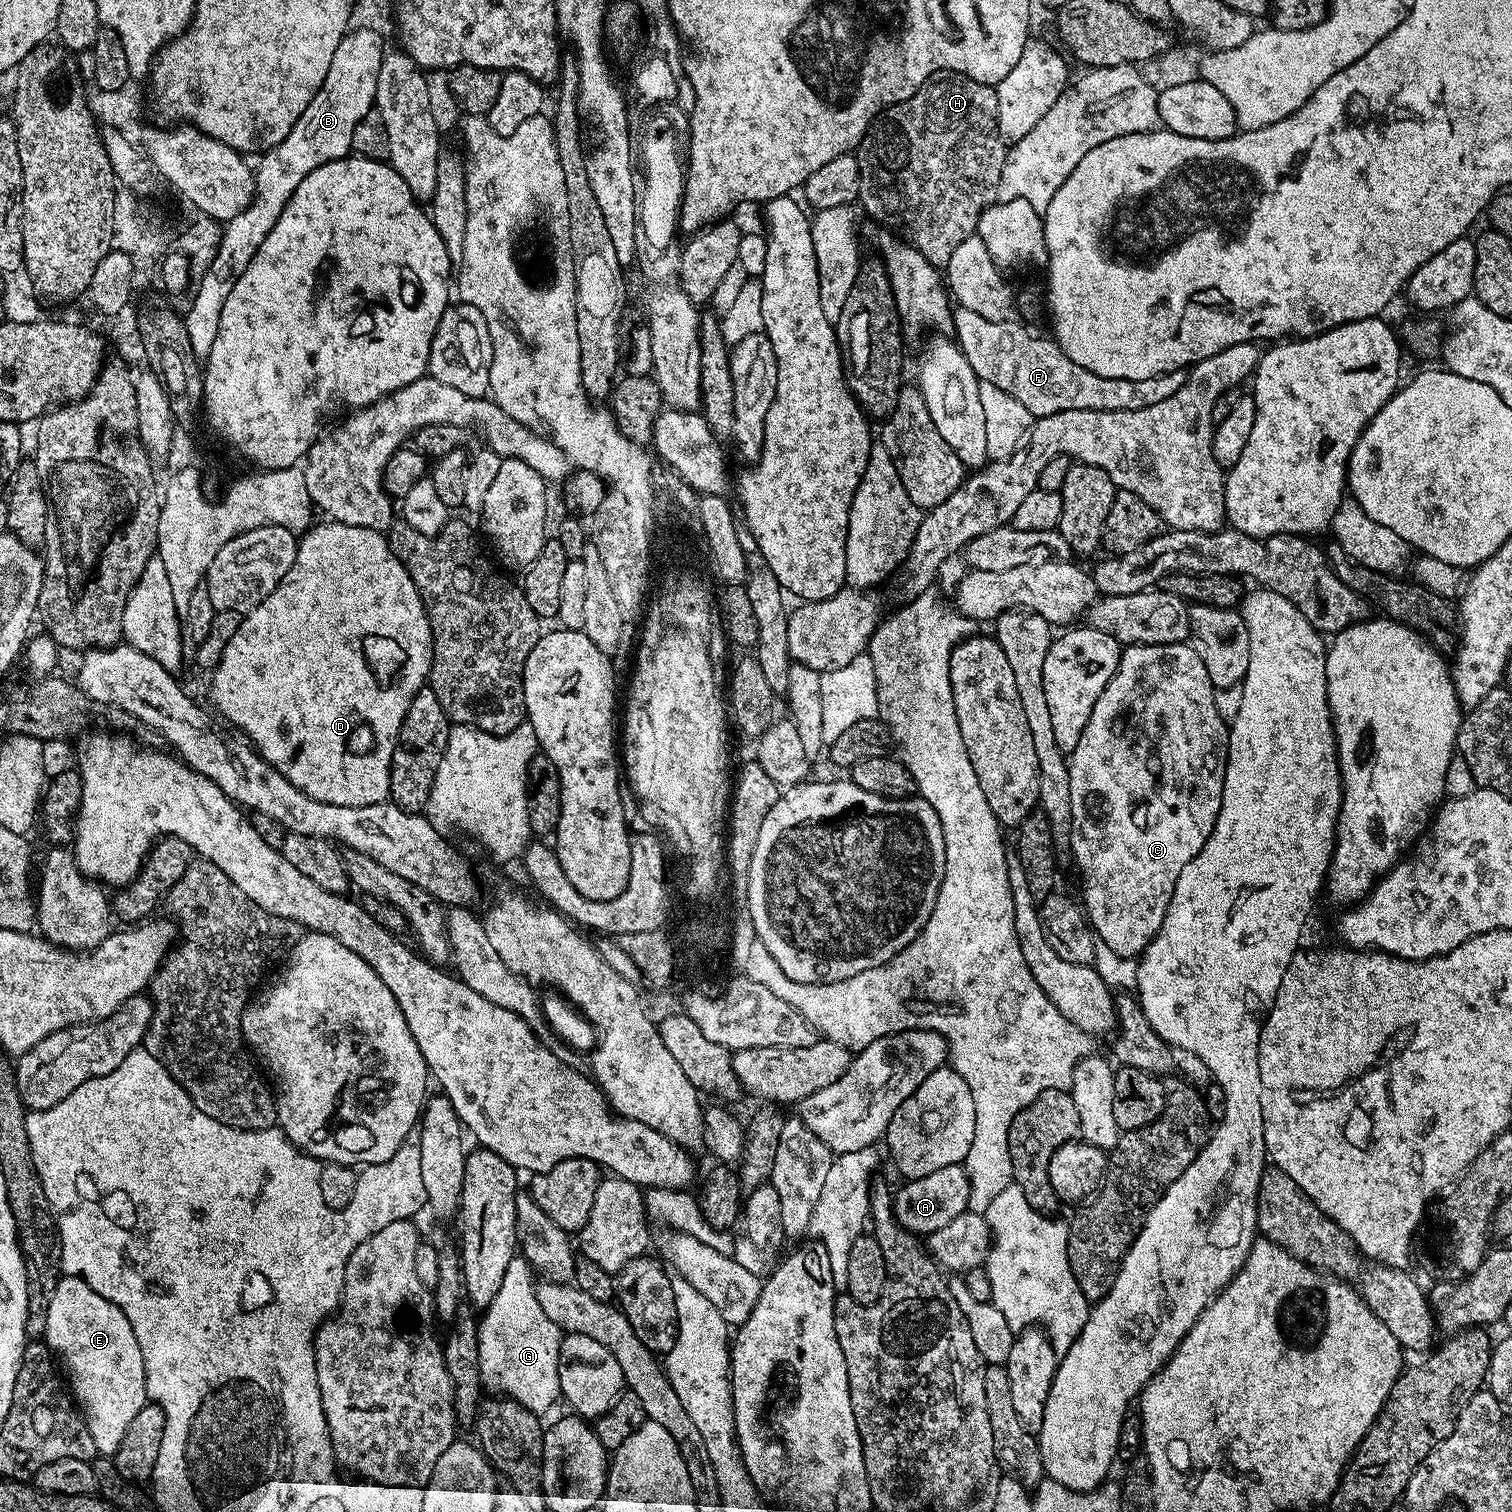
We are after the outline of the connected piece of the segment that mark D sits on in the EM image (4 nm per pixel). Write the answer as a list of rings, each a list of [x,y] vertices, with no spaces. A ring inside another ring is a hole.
[[[335,522],[313,523],[307,532],[299,537],[296,546],[296,557],[294,558],[294,566],[290,566],[290,570],[286,570],[284,577],[280,579],[280,585],[268,595],[261,604],[254,610],[250,610],[244,617],[238,630],[234,636],[226,642],[222,650],[221,658],[216,666],[211,669],[212,675],[212,700],[220,707],[220,712],[233,724],[250,741],[253,749],[260,757],[268,763],[274,770],[281,772],[286,779],[291,782],[298,790],[302,790],[312,800],[318,802],[330,802],[334,806],[366,806],[367,804],[383,804],[389,799],[390,793],[390,774],[392,773],[392,755],[396,749],[396,739],[400,733],[402,722],[406,718],[406,714],[410,710],[410,702],[414,698],[414,694],[418,694],[418,690],[425,687],[428,674],[432,670],[432,631],[430,630],[430,622],[428,621],[428,611],[424,608],[422,598],[418,594],[418,590],[414,586],[414,582],[410,578],[410,574],[406,570],[406,566],[402,566],[402,562],[394,554],[394,550],[390,550],[387,535],[383,532],[375,532],[369,528],[362,526],[350,526],[349,524],[338,524]]]

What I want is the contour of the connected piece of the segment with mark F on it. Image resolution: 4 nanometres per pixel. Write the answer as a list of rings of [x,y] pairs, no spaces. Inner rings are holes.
[[[957,307],[952,314],[955,343],[959,344],[976,377],[994,382],[994,386],[1006,390],[1010,398],[1018,398],[1034,418],[1062,410],[1142,410],[1142,406],[1154,406],[1154,402],[1170,398],[1186,379],[1183,371],[1164,372],[1145,380],[1102,378],[1086,370],[1086,366],[1078,366],[1055,339],[1031,336],[1023,327],[1027,328],[1012,318],[991,320],[962,307]]]

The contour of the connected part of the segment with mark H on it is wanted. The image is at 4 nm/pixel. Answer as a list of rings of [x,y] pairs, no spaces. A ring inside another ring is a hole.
[[[936,72],[914,95],[897,104],[888,105],[868,125],[866,134],[860,140],[854,155],[858,162],[858,174],[860,175],[859,207],[861,209],[864,207],[880,223],[877,225],[883,226],[888,230],[894,230],[895,235],[899,236],[901,240],[905,240],[908,244],[915,246],[918,254],[922,254],[922,258],[926,258],[926,262],[930,262],[935,268],[947,269],[950,258],[954,254],[954,249],[961,242],[966,242],[966,238],[970,238],[975,233],[980,215],[991,204],[997,203],[996,191],[998,190],[998,182],[1002,178],[1006,142],[1000,136],[1000,131],[998,130],[998,94],[995,87],[982,82],[974,82],[974,78],[970,78],[961,72]]]

